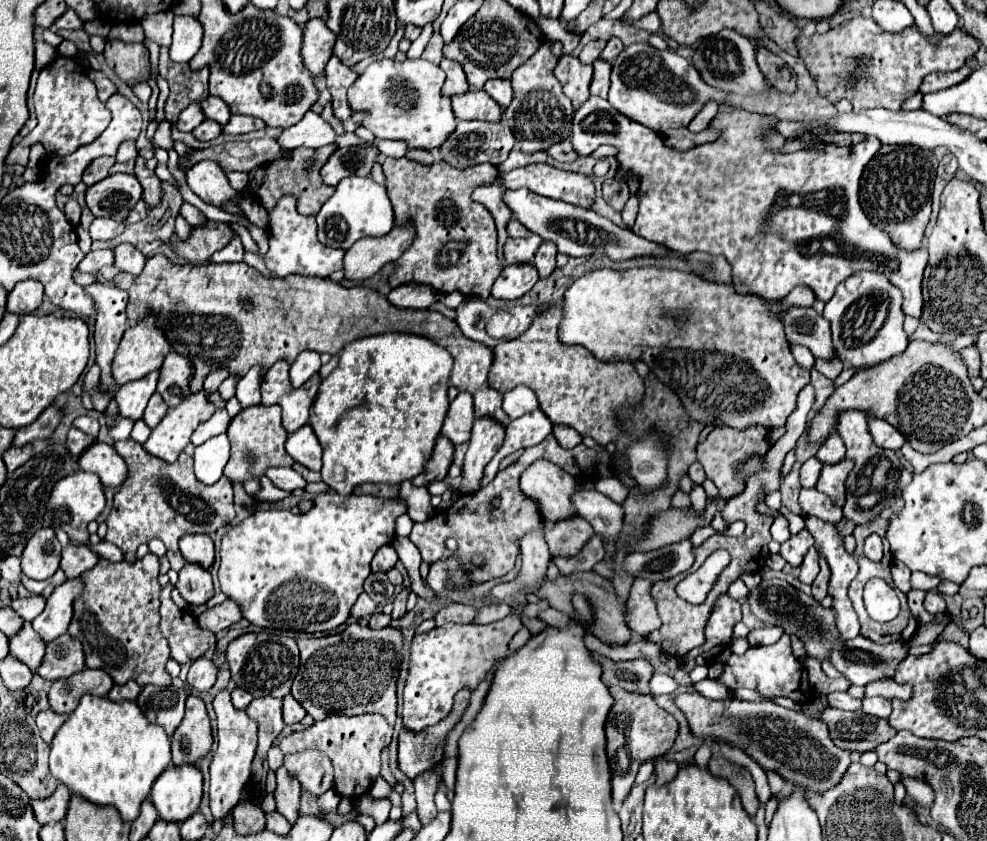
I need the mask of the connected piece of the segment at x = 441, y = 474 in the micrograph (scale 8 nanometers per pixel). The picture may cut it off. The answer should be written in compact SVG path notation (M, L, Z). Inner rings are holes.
M440 435L430 461L426 463L424 471L412 479L412 483L416 487L428 487L434 481L442 481L448 475L448 469L454 461L452 455L454 455L454 445L444 435Z

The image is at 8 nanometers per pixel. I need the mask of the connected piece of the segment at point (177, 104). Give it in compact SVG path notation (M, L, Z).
M160 47L160 75L170 85L170 95L164 105L164 117L170 123L178 121L178 115L186 105L202 103L210 95L210 69L202 67L198 71L190 71L188 63L174 63L168 55L168 47Z

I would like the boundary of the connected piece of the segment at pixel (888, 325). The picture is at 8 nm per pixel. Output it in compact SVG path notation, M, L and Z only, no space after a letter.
M860 271L862 283L856 291L848 291L844 283L836 287L834 297L824 307L824 317L832 325L832 343L840 359L852 369L868 369L902 353L908 337L902 329L902 295L900 291L876 271Z

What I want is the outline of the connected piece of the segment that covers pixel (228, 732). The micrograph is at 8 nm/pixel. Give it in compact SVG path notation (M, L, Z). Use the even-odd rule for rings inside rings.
M228 691L216 695L214 711L218 717L218 749L210 763L210 811L214 819L220 819L238 805L240 789L250 781L250 763L256 753L256 723L244 711L234 709Z

